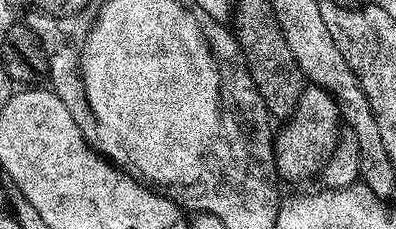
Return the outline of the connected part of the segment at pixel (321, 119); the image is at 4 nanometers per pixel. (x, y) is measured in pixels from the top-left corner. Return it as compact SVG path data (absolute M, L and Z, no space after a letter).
M305 87L298 98L294 114L287 121L284 129L274 136L274 155L276 170L281 181L308 180L312 175L323 173L324 166L334 154L340 141L341 114L336 109L336 99L321 88Z

